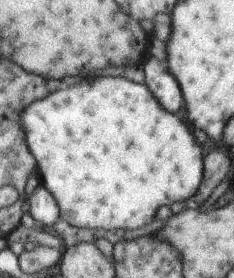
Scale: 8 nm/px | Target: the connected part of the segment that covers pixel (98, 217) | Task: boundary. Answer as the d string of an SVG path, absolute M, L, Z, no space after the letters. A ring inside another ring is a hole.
M91 76L88 82L67 87L66 90L61 89L49 93L48 96L40 99L33 99L22 110L22 118L20 118L20 126L26 132L26 146L29 146L30 154L34 156L36 161L36 174L39 184L44 186L52 196L54 202L58 204L60 217L68 222L71 226L78 228L104 228L106 230L136 230L142 228L146 224L152 222L152 218L156 216L156 210L162 206L170 206L170 202L180 202L186 198L192 198L202 184L202 146L198 146L194 142L192 132L186 128L184 120L180 120L176 114L164 110L158 100L152 96L152 92L148 90L148 86L144 84L136 84L124 77Z

